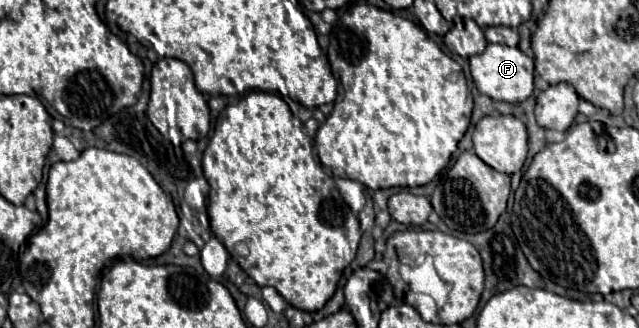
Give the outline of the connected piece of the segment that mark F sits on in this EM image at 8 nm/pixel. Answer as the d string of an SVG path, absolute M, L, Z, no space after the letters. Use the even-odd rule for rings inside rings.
M488 43L484 53L470 57L470 71L478 91L492 97L494 101L522 103L534 91L534 61L528 55L524 55L518 47L512 49L508 45Z

